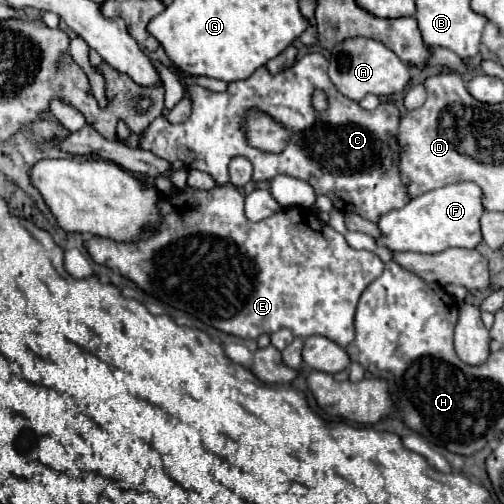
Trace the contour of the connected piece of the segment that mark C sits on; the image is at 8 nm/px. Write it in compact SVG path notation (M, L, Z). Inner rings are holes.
M310 52L298 58L292 68L278 74L270 74L262 66L250 78L230 82L226 92L210 92L198 84L188 84L186 94L192 102L190 118L184 124L170 124L164 116L156 118L146 138L142 138L142 148L168 162L180 160L186 168L208 172L216 184L228 184L230 158L244 156L254 166L256 182L268 182L278 174L286 174L308 182L316 194L328 196L340 212L356 212L366 220L378 222L378 214L386 214L386 210L396 210L410 202L398 174L400 144L396 132L400 112L390 102L382 102L374 110L364 110L358 102L338 94L326 74L326 62L320 52ZM314 90L328 94L328 110L318 112L312 108L310 98ZM256 106L286 124L292 132L292 140L284 152L268 154L246 142L242 134L242 114L246 108Z

